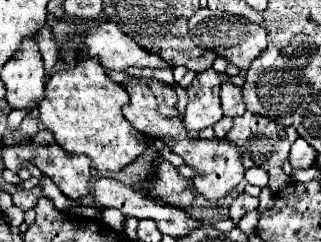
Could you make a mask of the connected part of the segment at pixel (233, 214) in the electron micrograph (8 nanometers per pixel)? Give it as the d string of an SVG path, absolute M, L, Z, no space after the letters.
M240 192L240 196L232 202L232 206L230 206L230 220L234 220L236 224L238 224L238 220L246 214L246 212L250 212L250 210L254 210L254 208L258 208L258 198L254 198L254 196L250 196L250 194L246 194L246 192Z

